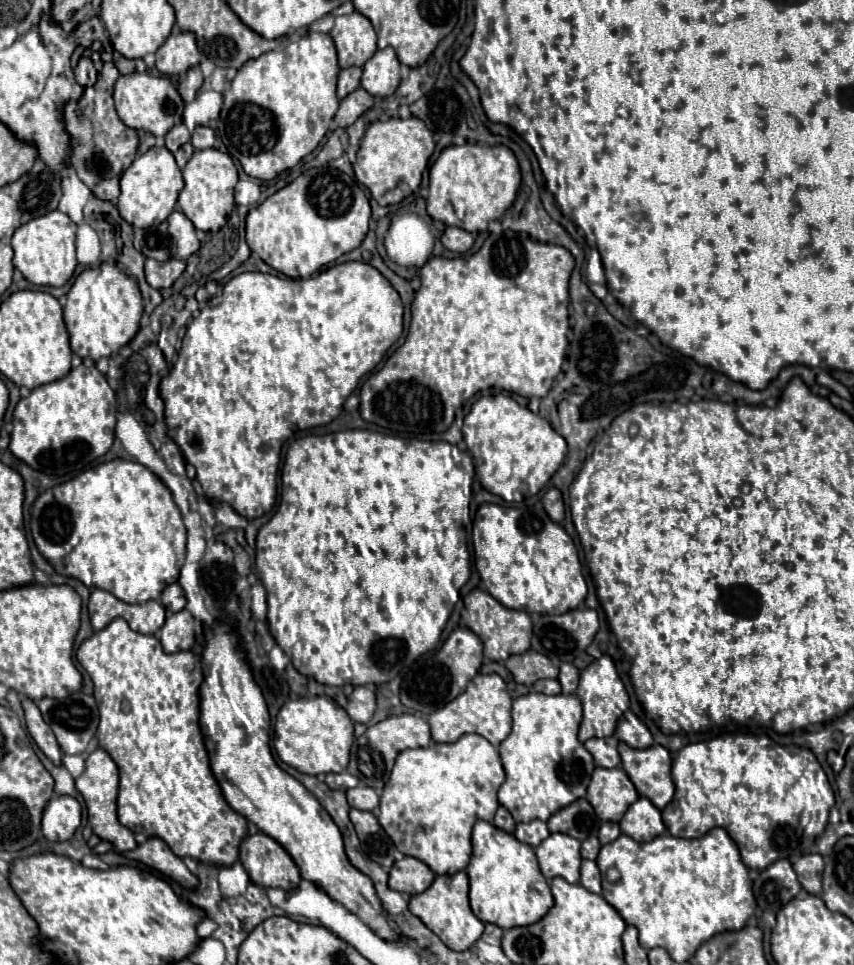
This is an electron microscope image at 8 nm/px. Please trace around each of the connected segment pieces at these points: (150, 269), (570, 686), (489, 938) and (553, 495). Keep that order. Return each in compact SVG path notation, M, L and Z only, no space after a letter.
M152 258L146 260L146 280L152 288L170 288L174 280L184 272L186 262L170 258L170 262L154 262Z
M562 664L558 674L558 682L562 684L562 694L574 694L578 686L578 678L580 678L580 672L572 664Z
M486 924L486 926L484 926L482 940L484 940L486 944L500 946L500 938L502 938L502 928L498 928L498 926L494 926L494 924Z
M550 488L544 498L542 498L542 504L544 504L544 510L550 514L550 518L554 522L562 522L564 520L564 502L562 502L562 494L558 488Z

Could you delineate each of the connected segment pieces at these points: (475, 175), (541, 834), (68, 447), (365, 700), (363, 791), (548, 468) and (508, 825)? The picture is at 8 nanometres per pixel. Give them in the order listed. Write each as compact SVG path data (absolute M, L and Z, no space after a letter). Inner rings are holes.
M466 143L464 146L448 146L440 152L430 168L430 196L428 214L450 226L458 226L468 232L482 232L490 220L500 220L512 206L520 186L520 166L514 152L502 144L487 146ZM454 198L462 200L462 206L454 206Z
M532 820L532 822L526 822L526 824L518 824L514 836L516 836L520 842L536 848L544 838L550 836L550 832L548 832L546 822L542 822L542 820Z
M82 362L68 376L38 386L30 396L20 398L12 424L10 450L16 458L44 474L72 478L90 470L94 460L110 450L116 426L116 394L94 364Z
M356 686L354 692L348 696L348 706L346 712L354 722L366 724L376 710L376 696L374 690L368 686Z
M358 786L354 790L348 790L346 796L348 796L348 804L358 810L376 810L380 802L374 788L368 788L368 786Z
M504 394L478 398L472 404L468 416L464 418L462 434L466 448L474 458L476 474L478 474L482 486L486 490L490 490L492 494L504 498L506 502L522 502L524 498L538 494L556 474L556 470L560 468L560 464L566 456L566 440L558 432L554 432L550 422L538 414L532 414L528 408L520 406L514 398L504 396Z
M500 806L498 812L496 812L496 818L494 818L494 826L500 828L500 830L504 830L504 832L514 832L516 822L514 822L514 818L510 816L510 812L508 812L504 806Z

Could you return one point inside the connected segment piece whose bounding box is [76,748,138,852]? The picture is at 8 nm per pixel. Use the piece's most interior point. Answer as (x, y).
(99, 784)

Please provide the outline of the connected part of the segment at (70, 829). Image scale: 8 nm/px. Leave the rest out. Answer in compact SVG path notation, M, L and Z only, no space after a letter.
M54 796L42 814L42 832L50 842L60 842L72 838L80 826L82 808L72 796Z

